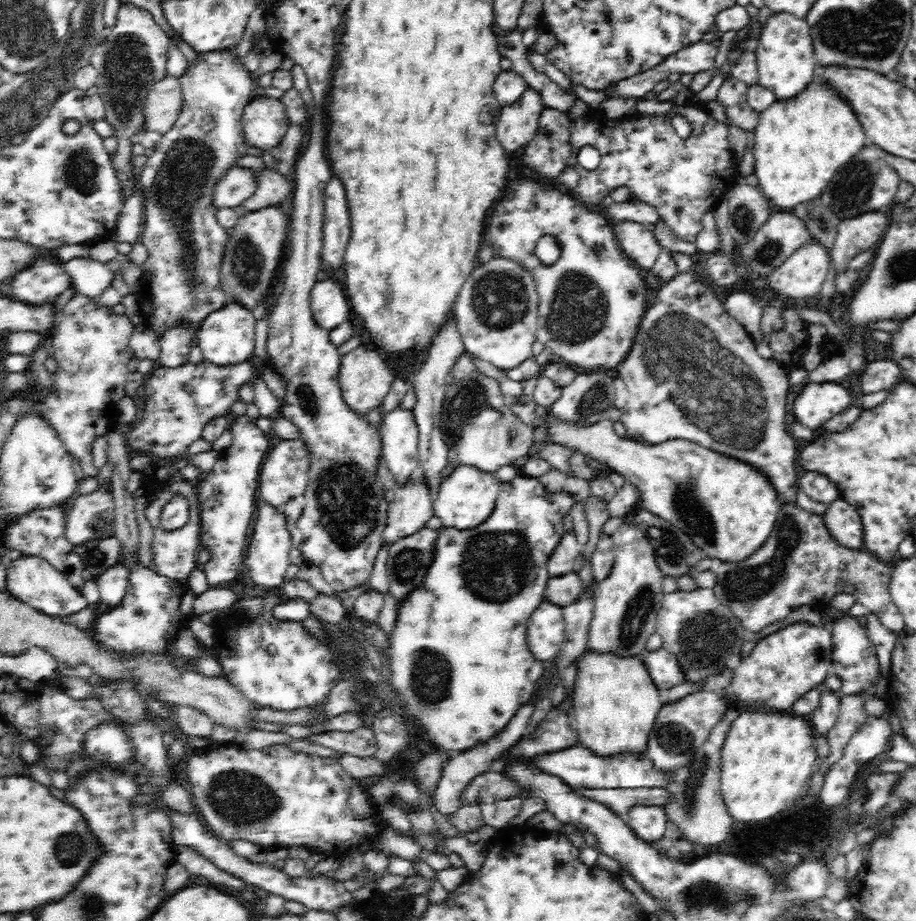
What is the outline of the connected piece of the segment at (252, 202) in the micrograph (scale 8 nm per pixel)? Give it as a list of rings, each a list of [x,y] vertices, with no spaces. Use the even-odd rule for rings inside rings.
[[[265,166],[262,170],[254,173],[254,194],[240,204],[245,209],[254,211],[270,205],[280,205],[283,201],[290,198],[293,183],[276,169],[273,170]]]

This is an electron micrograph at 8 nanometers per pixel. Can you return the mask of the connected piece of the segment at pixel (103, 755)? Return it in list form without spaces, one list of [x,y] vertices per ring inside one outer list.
[[[106,723],[90,731],[85,738],[86,754],[94,761],[114,766],[132,763],[132,743],[116,723]]]

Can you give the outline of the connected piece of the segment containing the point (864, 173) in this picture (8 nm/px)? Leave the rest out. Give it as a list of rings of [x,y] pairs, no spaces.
[[[867,144],[836,172],[818,202],[826,206],[841,220],[861,214],[889,209],[895,203],[899,174],[884,159],[884,151],[875,144]]]

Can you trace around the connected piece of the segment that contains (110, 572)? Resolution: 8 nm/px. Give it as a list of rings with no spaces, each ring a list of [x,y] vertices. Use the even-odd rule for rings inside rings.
[[[118,563],[107,568],[96,577],[96,584],[101,596],[100,603],[103,609],[117,607],[126,596],[129,585],[130,571]]]

